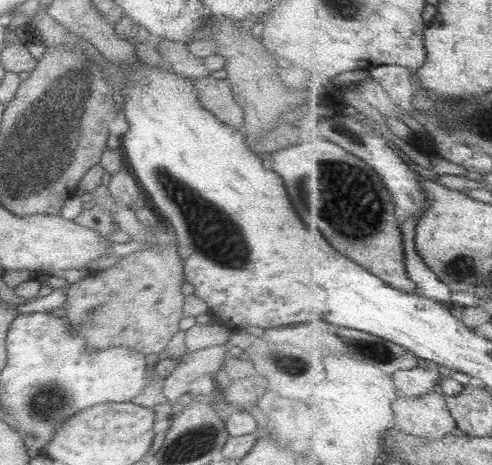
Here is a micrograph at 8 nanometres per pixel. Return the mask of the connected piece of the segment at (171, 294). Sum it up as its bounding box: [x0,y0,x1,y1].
[59,241,184,354]

